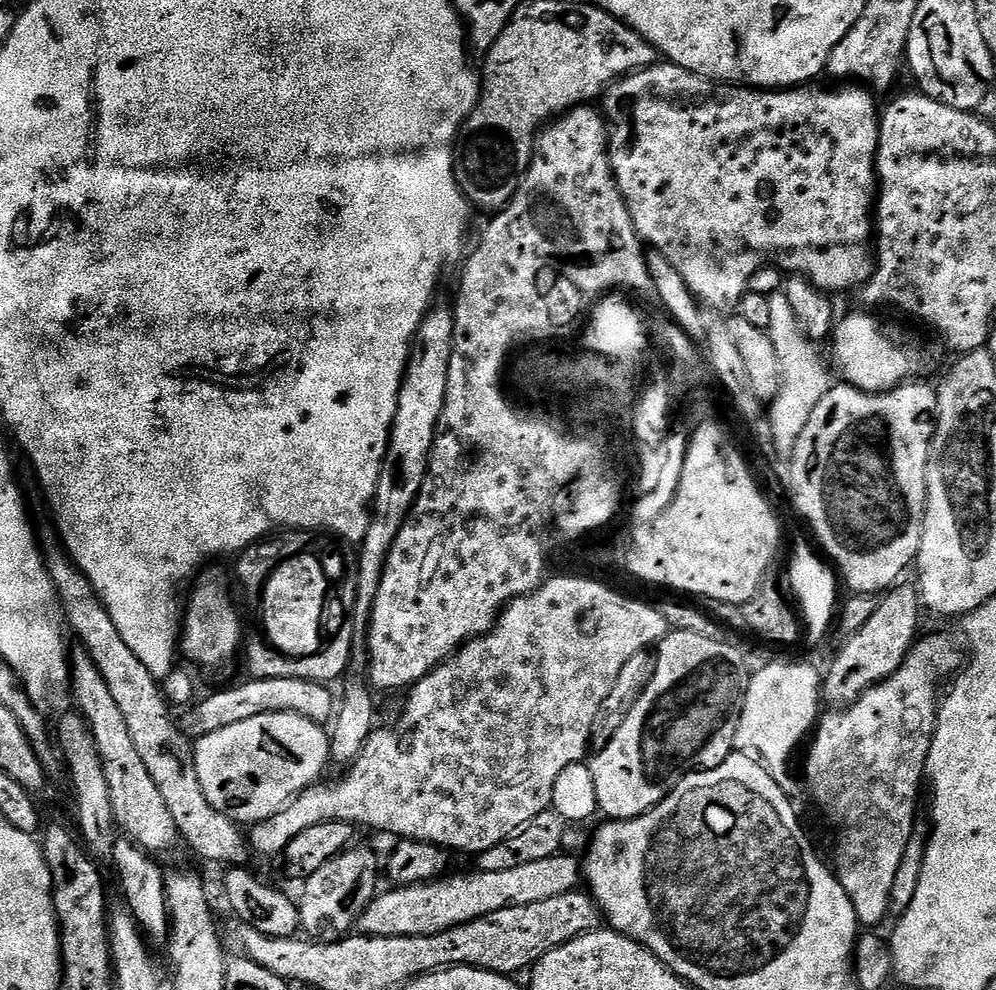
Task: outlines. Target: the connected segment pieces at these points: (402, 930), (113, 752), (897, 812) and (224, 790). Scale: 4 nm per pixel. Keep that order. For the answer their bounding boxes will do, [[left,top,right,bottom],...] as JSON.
[[358,854,582,936],[68,654,180,854],[806,635,965,926],[195,712,330,826]]

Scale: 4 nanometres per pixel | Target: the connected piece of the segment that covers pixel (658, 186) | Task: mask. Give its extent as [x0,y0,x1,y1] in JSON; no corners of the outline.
[602,62,882,312]

